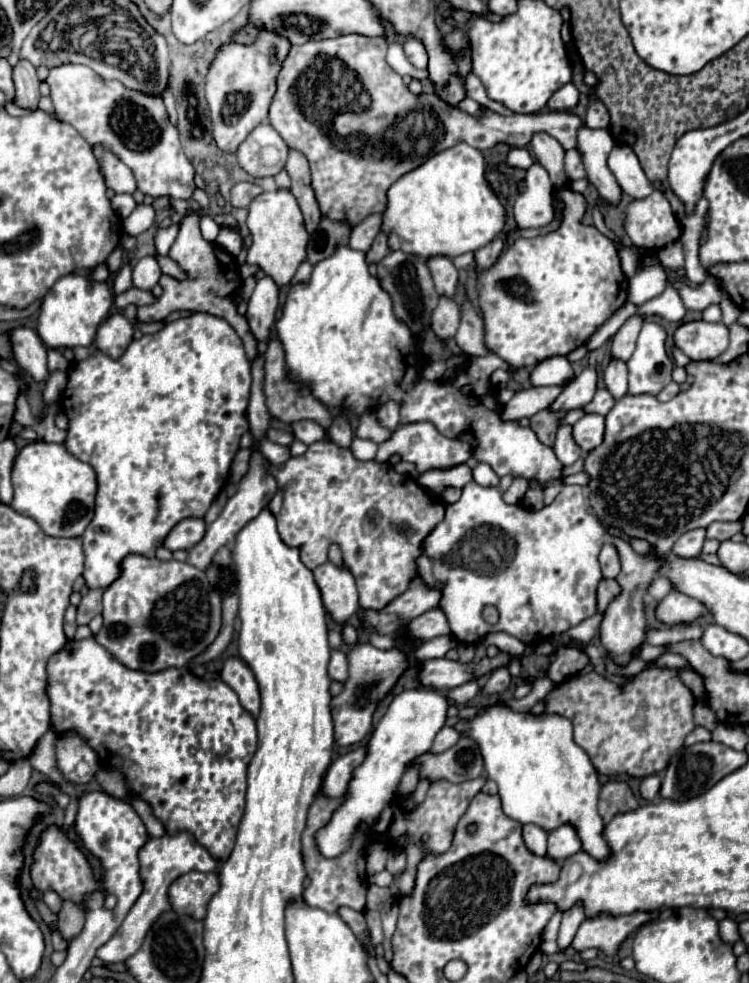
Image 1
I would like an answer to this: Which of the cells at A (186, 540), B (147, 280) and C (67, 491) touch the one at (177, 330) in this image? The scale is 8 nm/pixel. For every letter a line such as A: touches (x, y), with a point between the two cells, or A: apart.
A: touches (178, 522)
B: apart
C: touches (96, 482)

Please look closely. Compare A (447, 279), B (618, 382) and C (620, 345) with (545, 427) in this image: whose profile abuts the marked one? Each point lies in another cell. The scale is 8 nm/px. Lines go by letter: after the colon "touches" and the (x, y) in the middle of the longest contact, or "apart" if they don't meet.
A: apart
B: apart
C: apart

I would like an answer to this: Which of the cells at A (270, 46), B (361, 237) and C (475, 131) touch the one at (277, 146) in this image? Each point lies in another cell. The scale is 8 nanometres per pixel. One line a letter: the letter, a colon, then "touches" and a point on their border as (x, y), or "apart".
A: touches (248, 135)
B: apart
C: touches (279, 135)

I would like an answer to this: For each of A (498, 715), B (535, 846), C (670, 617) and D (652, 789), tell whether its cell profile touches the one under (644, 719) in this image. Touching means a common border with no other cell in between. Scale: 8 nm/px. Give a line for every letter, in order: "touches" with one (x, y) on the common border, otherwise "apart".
A: touches (573, 738)
B: apart
C: apart
D: touches (651, 775)

